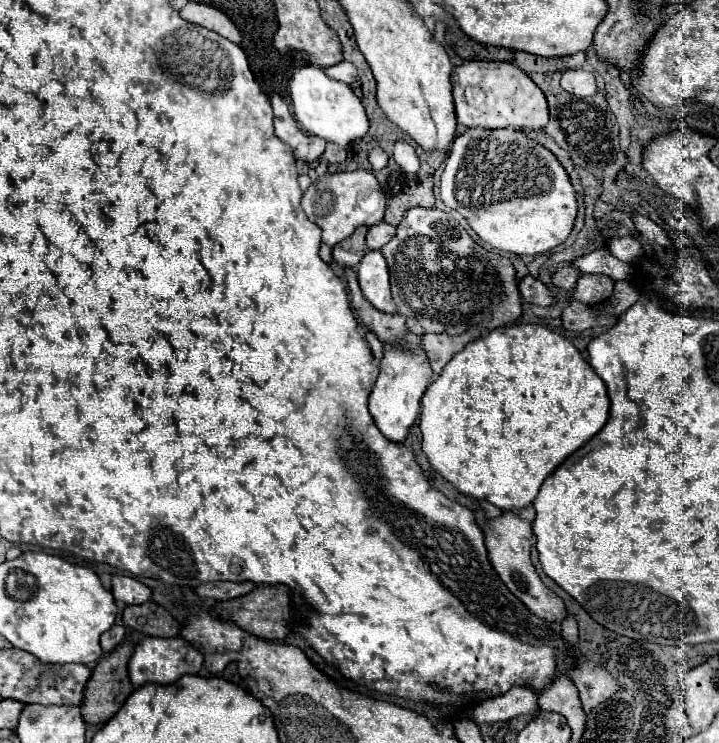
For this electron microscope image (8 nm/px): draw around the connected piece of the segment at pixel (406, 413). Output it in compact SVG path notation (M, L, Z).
M410 335L406 349L386 347L384 359L380 361L380 375L370 393L368 407L370 407L370 415L374 417L376 427L392 443L404 443L404 439L410 435L410 429L420 415L420 399L428 387L430 375L432 371L426 361L426 355L422 353L422 345L418 337Z

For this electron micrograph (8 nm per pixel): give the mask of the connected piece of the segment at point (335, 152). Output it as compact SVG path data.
M328 143L328 145L326 145L326 151L324 151L324 159L326 159L328 163L344 163L344 159L346 159L346 149L342 149L342 147L334 145L334 143Z

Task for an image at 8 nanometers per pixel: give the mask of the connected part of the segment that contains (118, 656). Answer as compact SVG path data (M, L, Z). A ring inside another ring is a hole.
M124 641L122 645L118 645L110 655L108 659L100 659L100 663L94 667L92 671L92 677L88 679L86 683L86 691L84 691L84 701L80 705L80 713L82 713L82 719L88 723L88 725L102 725L106 723L124 703L124 699L134 691L134 685L130 683L128 679L128 673L126 673L126 663L128 659L132 657L132 651L134 651L134 643L132 641Z

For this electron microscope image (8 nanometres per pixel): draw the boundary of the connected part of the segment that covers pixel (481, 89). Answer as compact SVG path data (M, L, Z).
M464 61L452 69L452 95L456 119L464 127L482 129L518 129L540 131L548 125L548 105L542 89L512 63L500 61Z

